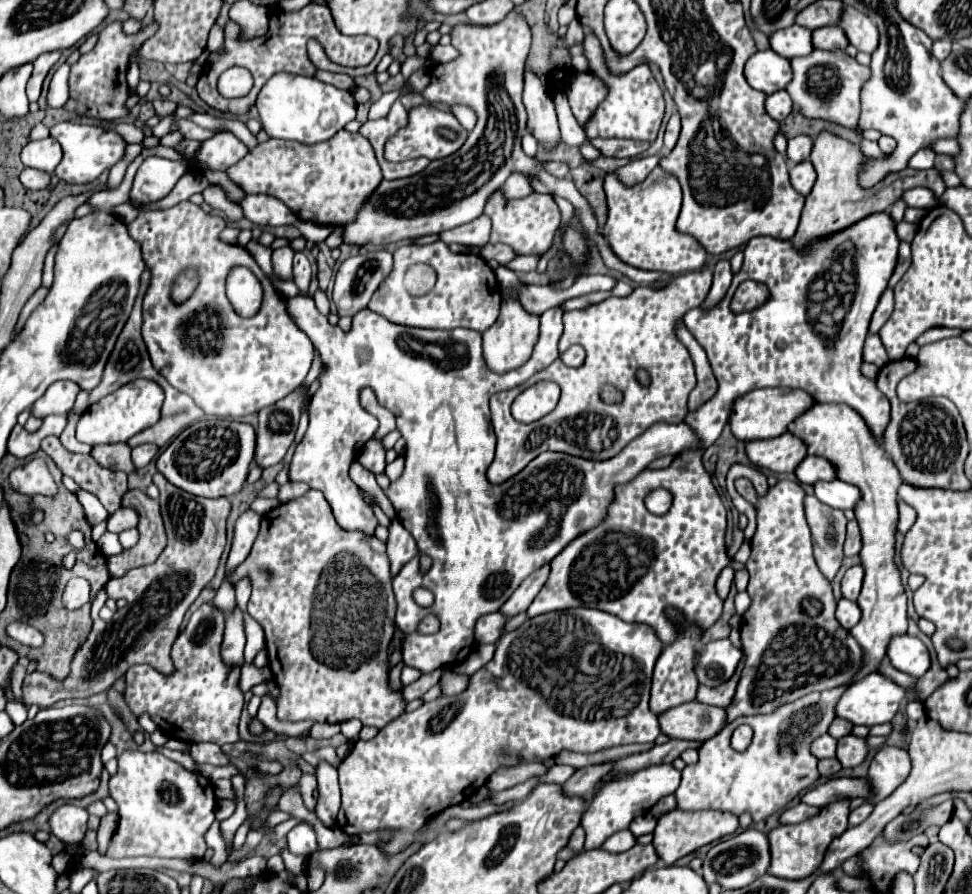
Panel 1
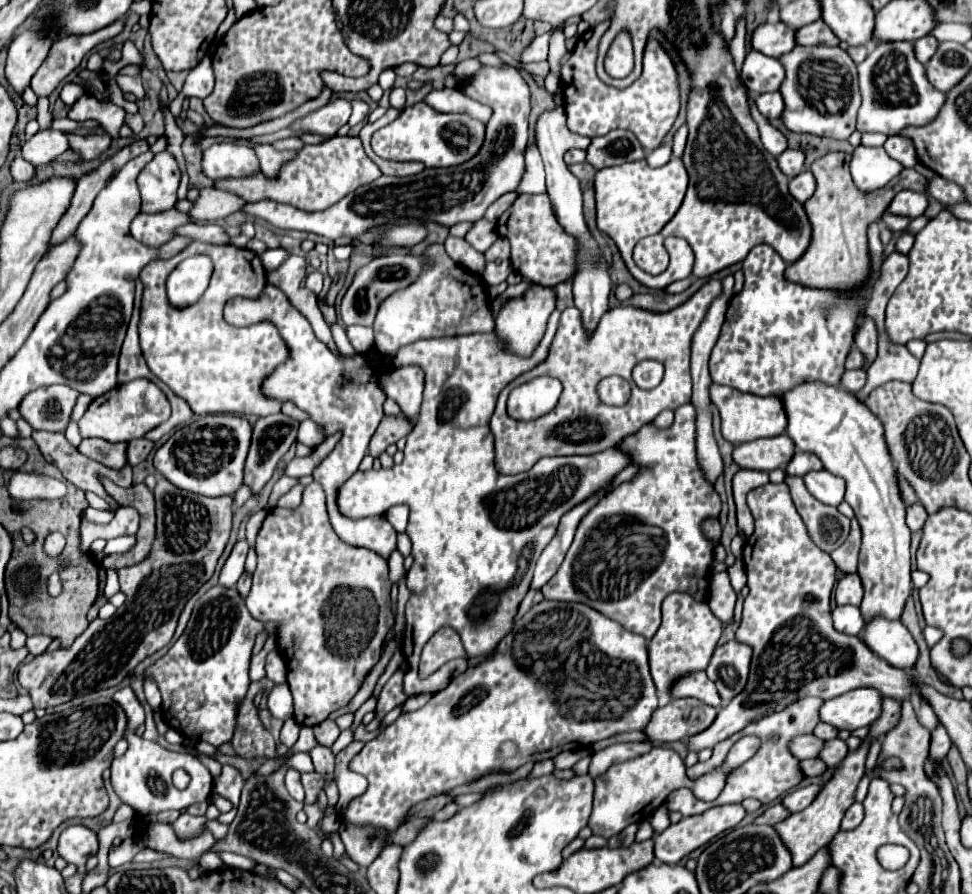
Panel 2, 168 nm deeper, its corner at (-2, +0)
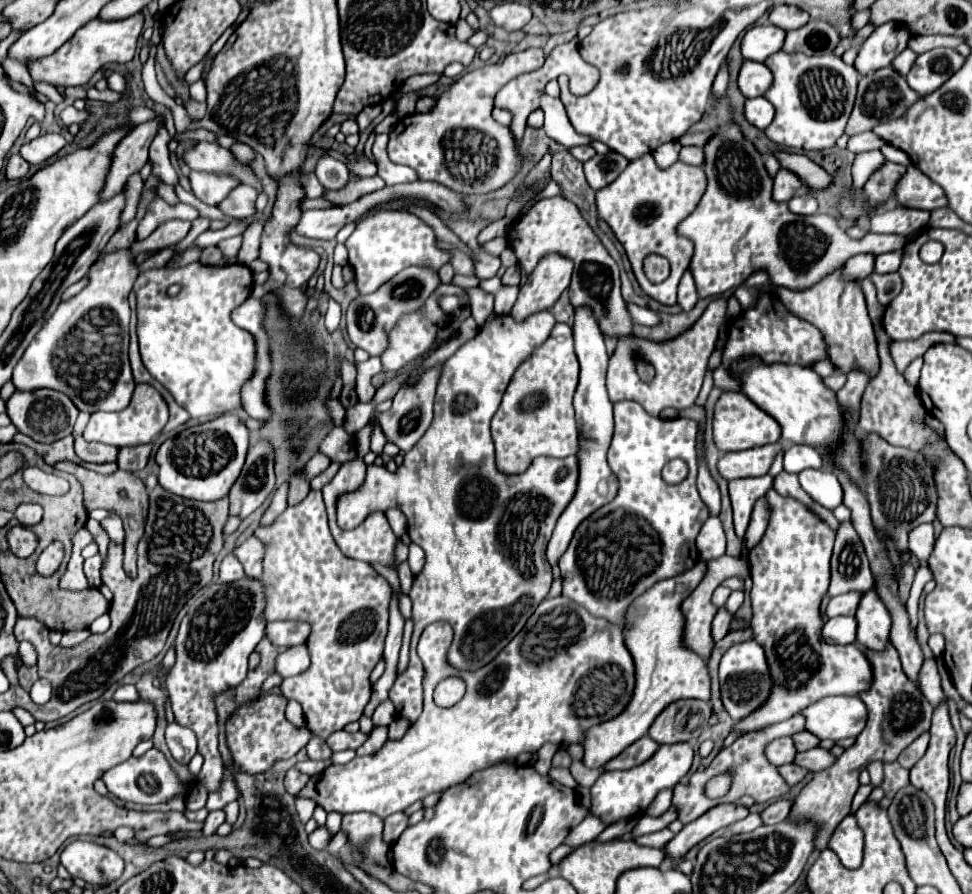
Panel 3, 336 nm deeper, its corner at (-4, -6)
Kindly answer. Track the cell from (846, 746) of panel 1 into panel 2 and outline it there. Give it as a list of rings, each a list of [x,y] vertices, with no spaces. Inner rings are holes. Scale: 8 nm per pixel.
[[[834,738],[834,740],[828,740],[824,744],[824,750],[820,752],[820,760],[824,760],[830,768],[834,768],[846,758],[846,754],[848,754],[846,742],[840,740],[840,738]]]

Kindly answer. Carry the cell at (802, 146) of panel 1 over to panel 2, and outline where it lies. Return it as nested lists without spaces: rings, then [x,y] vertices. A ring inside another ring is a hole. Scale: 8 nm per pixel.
[[[788,148],[784,150],[780,156],[778,156],[778,164],[782,168],[782,172],[792,178],[796,174],[802,172],[804,168],[804,160],[806,160],[806,154],[802,150],[794,150],[794,148]]]

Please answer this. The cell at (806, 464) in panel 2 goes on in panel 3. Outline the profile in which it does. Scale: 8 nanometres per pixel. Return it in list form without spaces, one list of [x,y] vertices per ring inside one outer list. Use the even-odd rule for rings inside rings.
[[[804,444],[788,446],[784,450],[784,470],[792,474],[800,474],[806,468],[822,468],[820,452]]]

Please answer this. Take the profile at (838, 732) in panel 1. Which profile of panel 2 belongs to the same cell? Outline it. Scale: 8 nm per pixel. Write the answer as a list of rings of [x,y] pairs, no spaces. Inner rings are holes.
[[[822,722],[820,726],[816,726],[816,730],[814,730],[814,734],[818,736],[818,738],[824,738],[824,740],[832,740],[832,738],[836,738],[838,736],[838,728],[834,728],[832,724],[826,724],[826,722]]]

